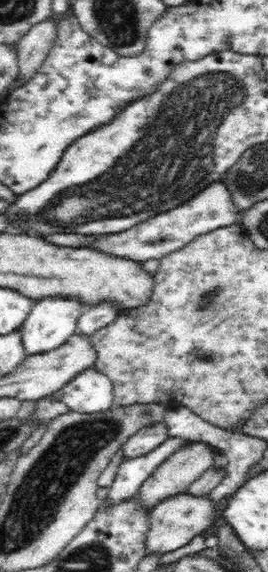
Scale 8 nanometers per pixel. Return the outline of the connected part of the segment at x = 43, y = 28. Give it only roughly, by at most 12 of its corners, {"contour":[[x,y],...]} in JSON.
{"contour":[[56,18],[34,24],[17,42],[16,81],[39,72],[53,42]]}

